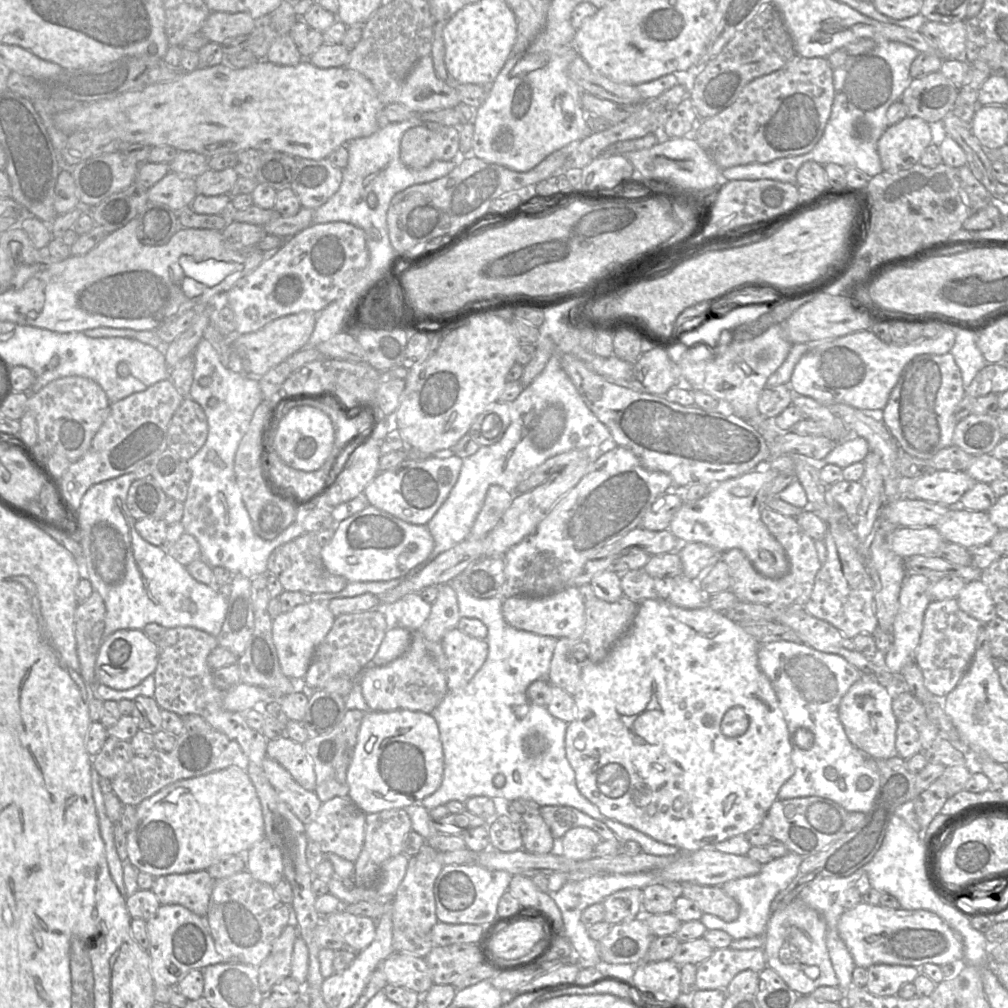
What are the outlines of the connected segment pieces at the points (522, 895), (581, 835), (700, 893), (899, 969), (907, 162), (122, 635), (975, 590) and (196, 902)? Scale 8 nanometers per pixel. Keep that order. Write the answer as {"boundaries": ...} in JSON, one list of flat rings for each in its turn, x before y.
{"boundaries":[[[512,875,508,891,520,903,519,909,533,910,548,922,554,945,560,935,564,935,564,926,560,909,549,893,541,891,530,877]],[[582,826,575,827,558,840,558,847,552,853,559,853,576,861,588,860,593,857,594,849,601,840,594,830]],[[682,882,682,895,690,899,703,913,717,916,724,921,734,921,739,916,739,905,721,886]],[[874,964,867,968,865,988,875,996,894,996,901,986,913,983,918,975,917,967]],[[907,116,888,126,877,143,883,171,897,173,911,168,931,143,930,123,922,118]],[[122,629,112,633,98,650,94,674,99,684,115,690,127,690,153,675,158,661,157,645,142,630]],[[980,579,967,583,959,593,957,602,963,612,983,625,997,616,989,591]],[[207,870,156,877,151,891,161,905,179,904,206,917,215,879]]]}

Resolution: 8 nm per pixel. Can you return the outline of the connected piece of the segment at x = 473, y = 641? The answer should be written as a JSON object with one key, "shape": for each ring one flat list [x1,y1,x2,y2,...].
{"shape":[[457,627,448,631,441,643,447,658,447,688,453,691,465,686,483,666,488,656,488,643]]}

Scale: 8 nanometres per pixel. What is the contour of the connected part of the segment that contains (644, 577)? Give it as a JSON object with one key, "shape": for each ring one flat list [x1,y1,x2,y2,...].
{"shape":[[644,569,621,574,623,595,641,603,645,600,669,601,669,586,665,579,650,576]]}

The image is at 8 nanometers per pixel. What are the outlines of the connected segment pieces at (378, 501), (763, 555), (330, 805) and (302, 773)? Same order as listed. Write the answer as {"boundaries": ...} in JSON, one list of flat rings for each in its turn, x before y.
{"boundaries":[[[453,455,449,458,430,457,426,460,406,459,396,467,379,472,366,486,364,494,369,504,402,521,426,525,447,499,456,484,463,459]],[[760,467,739,477,720,482,699,500,683,503,668,529,680,543,700,542,723,553,733,548,740,549,760,574,768,578,783,577,789,571,788,558,783,547,769,532,760,516,764,504,772,497,769,496,769,487,778,474,768,467]],[[334,797,322,803,315,819,305,825,308,840,317,843,326,855,334,853,355,862,362,850,365,836,366,814,349,797]],[[284,734,267,740,266,756,281,764,302,788,315,792,316,776,313,764,302,744]]]}

